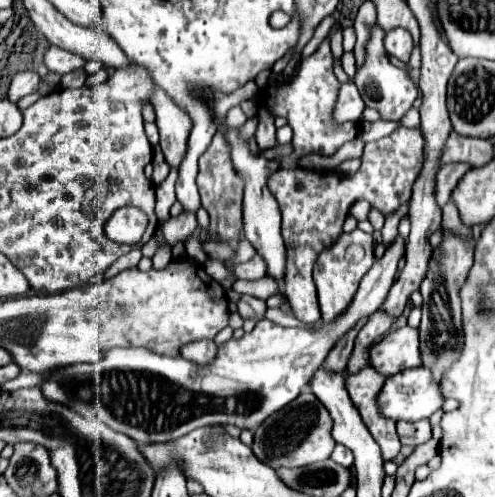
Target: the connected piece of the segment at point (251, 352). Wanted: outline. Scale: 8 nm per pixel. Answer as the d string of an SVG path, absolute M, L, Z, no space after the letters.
M397 237L385 255L373 263L355 293L355 301L351 301L347 313L335 325L323 325L321 321L313 329L285 329L263 319L239 341L231 339L219 347L215 361L205 367L197 367L183 357L163 357L141 347L117 347L107 351L95 365L69 365L47 373L41 391L49 401L63 403L87 419L99 419L111 429L129 435L139 445L175 441L197 427L223 423L255 431L263 419L291 403L303 391L311 373L315 373L347 329L353 329L359 319L383 305L395 283L403 247L405 241Z

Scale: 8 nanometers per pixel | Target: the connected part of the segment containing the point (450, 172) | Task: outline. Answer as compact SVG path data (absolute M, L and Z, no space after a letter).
M451 163L451 165L445 165L443 169L439 169L439 177L437 177L437 187L435 187L435 197L439 197L439 207L443 209L443 205L449 201L449 195L451 191L455 189L457 181L463 177L463 173L471 169L469 165L465 163Z

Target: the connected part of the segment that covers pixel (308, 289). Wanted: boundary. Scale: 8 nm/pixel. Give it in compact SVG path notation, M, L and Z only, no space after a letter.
M399 127L389 137L367 143L361 161L363 165L353 177L343 177L337 171L319 173L311 169L279 169L271 173L271 181L267 181L267 187L277 199L283 217L281 235L287 249L287 271L283 277L283 291L287 295L293 315L307 325L317 323L321 319L317 289L311 275L313 265L319 253L341 235L349 207L357 199L367 199L383 215L389 215L411 199L411 185L415 183L415 177L419 177L419 169L423 167L421 129Z

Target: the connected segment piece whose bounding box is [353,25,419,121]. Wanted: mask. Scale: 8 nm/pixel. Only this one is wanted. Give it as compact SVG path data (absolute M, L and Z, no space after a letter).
M373 25L371 27L371 37L369 37L369 41L365 45L365 63L357 69L353 81L355 81L355 85L359 89L361 99L365 101L365 105L377 109L381 113L381 119L385 119L385 121L401 121L401 117L411 109L413 101L417 99L419 89L409 79L407 71L395 67L389 61L387 51L383 47L383 37L385 37L385 31L379 25Z

